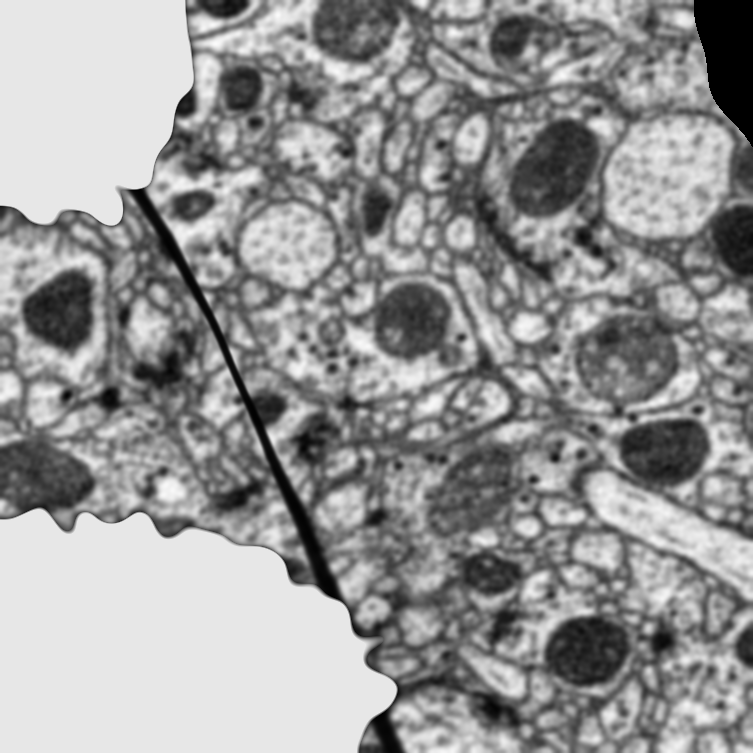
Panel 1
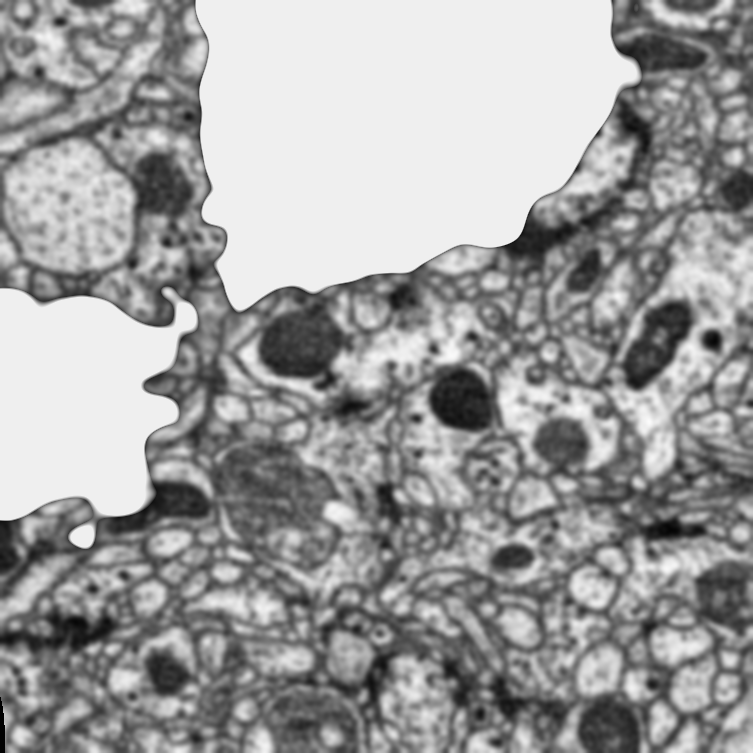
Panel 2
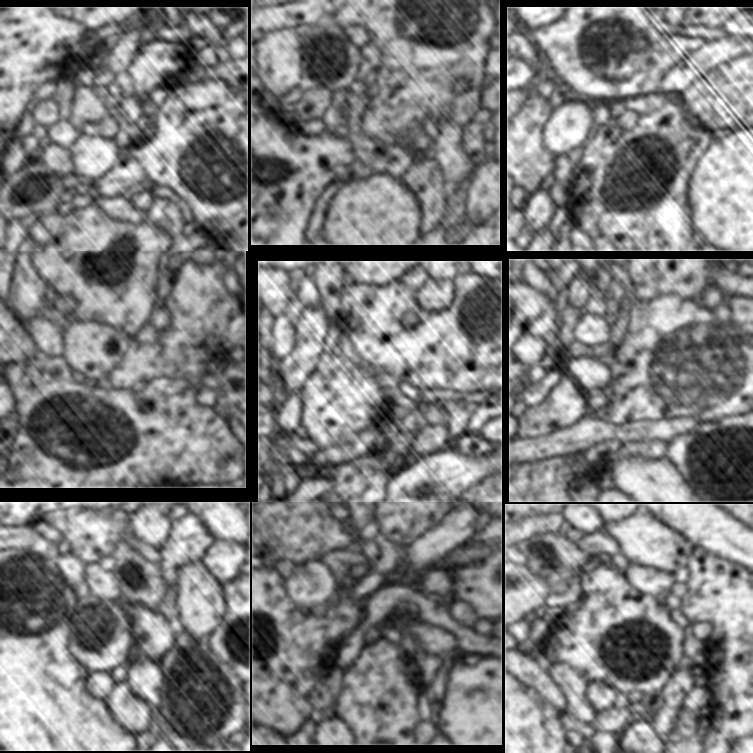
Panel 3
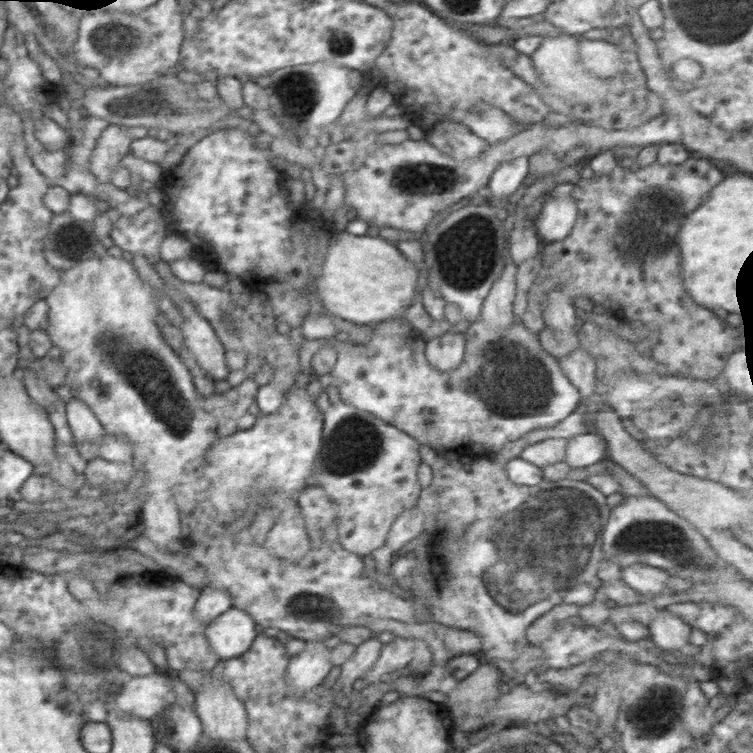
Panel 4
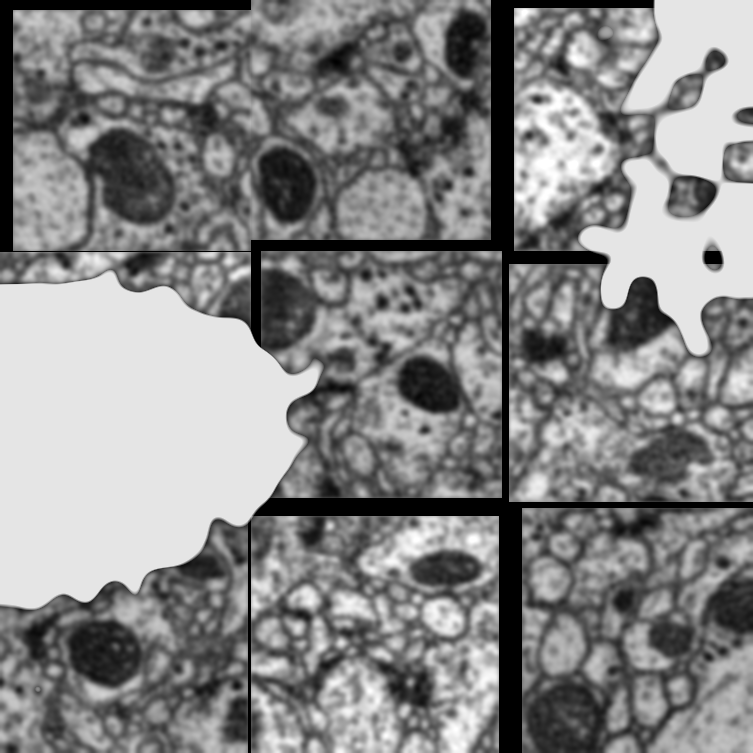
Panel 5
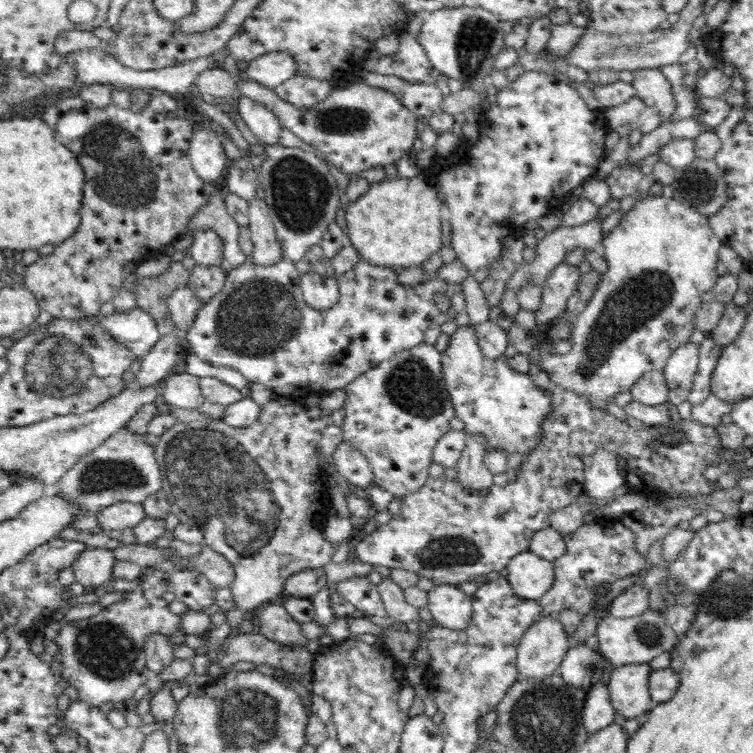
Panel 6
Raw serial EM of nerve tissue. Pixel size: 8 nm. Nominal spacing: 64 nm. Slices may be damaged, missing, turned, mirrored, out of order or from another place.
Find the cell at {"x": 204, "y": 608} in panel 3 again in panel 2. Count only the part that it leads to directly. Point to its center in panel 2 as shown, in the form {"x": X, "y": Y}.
{"x": 601, "y": 671}

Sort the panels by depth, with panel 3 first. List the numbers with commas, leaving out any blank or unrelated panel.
3, 1, 5, 6, 4, 2

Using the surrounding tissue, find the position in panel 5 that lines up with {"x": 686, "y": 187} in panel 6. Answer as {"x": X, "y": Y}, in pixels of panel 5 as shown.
{"x": 698, "y": 194}

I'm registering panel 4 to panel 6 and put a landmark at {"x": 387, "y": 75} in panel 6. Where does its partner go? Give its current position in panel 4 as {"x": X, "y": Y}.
{"x": 379, "y": 132}

